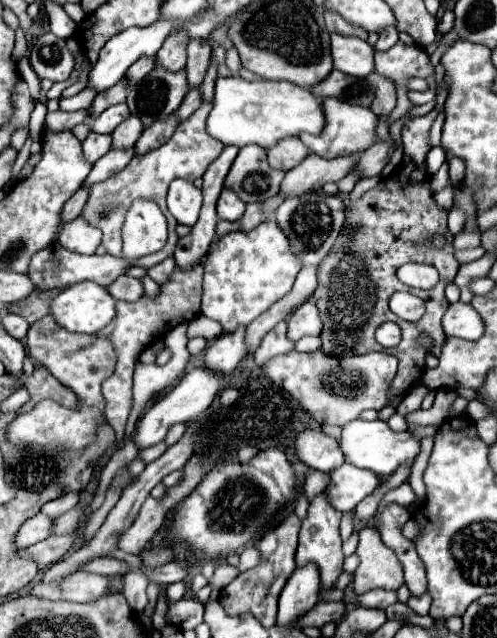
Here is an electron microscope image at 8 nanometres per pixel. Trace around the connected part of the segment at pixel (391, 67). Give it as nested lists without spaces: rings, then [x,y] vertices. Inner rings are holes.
[[[397,41],[385,53],[375,51],[375,71],[379,75],[391,79],[395,83],[395,89],[397,89],[397,107],[387,119],[387,123],[391,127],[395,121],[407,117],[409,111],[415,107],[407,97],[407,93],[409,93],[407,81],[411,77],[427,79],[435,73],[435,67],[431,65],[431,59],[423,47],[405,45],[403,41]]]

